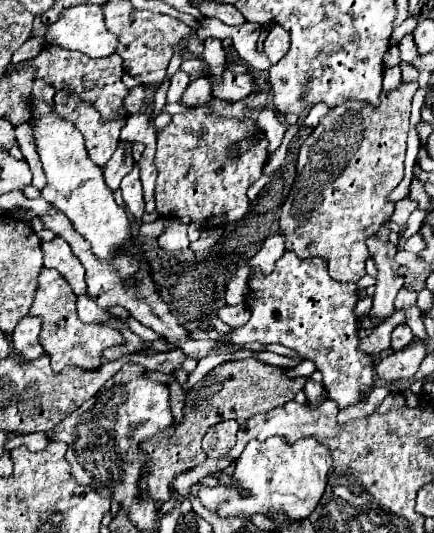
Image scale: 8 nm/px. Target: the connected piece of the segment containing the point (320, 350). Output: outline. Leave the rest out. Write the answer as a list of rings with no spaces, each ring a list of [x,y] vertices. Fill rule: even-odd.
[[[286,250],[276,262],[274,272],[264,276],[252,272],[248,280],[246,304],[252,318],[242,328],[230,334],[218,334],[214,338],[228,338],[234,344],[262,342],[282,344],[296,350],[304,358],[316,364],[316,370],[324,374],[324,388],[338,408],[360,402],[360,394],[374,384],[376,360],[372,354],[362,352],[358,338],[358,316],[354,314],[358,302],[356,284],[336,282],[328,276],[328,260],[324,258],[298,258]]]

